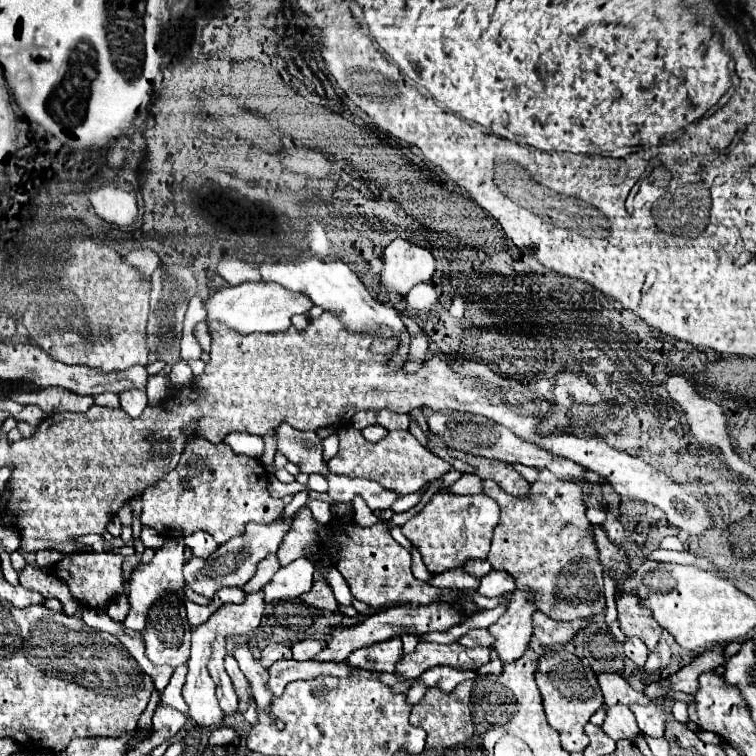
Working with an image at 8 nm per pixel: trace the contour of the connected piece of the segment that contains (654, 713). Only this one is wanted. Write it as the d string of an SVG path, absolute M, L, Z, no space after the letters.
M664 697L662 705L650 705L650 707L630 707L630 711L636 715L638 727L644 735L650 737L664 737L664 727L666 727L666 711L670 711L674 705L674 699Z

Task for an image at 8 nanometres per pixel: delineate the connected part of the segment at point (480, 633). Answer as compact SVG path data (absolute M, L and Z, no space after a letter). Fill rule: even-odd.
M472 629L472 631L468 631L466 635L462 635L456 643L460 643L460 645L466 645L466 647L476 647L476 645L486 645L486 647L490 647L492 645L492 635L486 631L486 629Z

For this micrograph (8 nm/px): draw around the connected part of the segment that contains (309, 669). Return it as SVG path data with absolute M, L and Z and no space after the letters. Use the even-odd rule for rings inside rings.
M314 659L310 661L276 661L270 669L268 669L268 687L270 691L278 697L284 693L286 685L292 681L300 681L300 679L316 679L322 675L328 677L350 677L352 669L348 663L314 663Z

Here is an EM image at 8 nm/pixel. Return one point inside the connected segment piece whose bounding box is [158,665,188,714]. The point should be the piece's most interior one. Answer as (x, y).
(170, 697)

